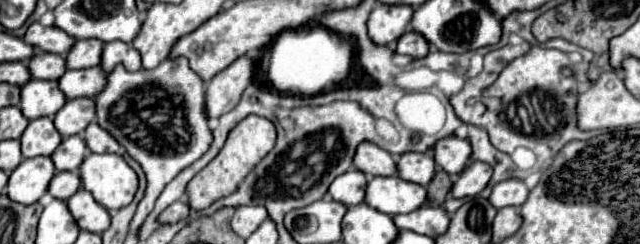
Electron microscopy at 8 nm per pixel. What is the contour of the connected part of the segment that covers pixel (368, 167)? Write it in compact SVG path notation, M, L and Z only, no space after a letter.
M362 142L358 146L354 168L368 176L394 176L398 172L394 156L372 142Z

